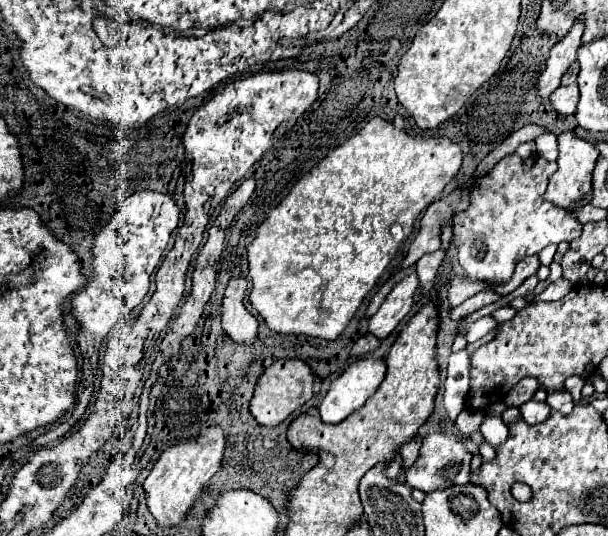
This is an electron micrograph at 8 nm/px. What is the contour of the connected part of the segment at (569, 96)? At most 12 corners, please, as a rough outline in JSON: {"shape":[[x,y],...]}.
{"shape":[[575,62],[563,76],[561,86],[551,94],[559,114],[575,114],[579,102]]}

